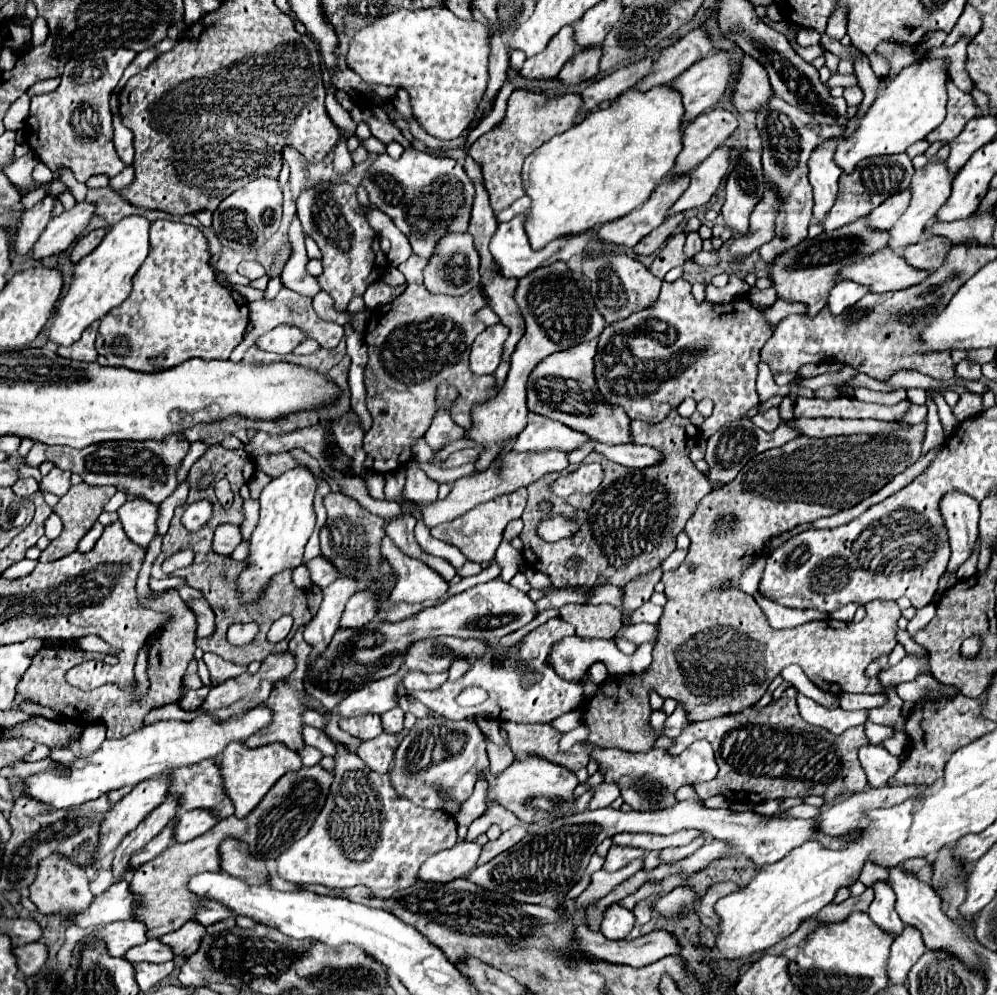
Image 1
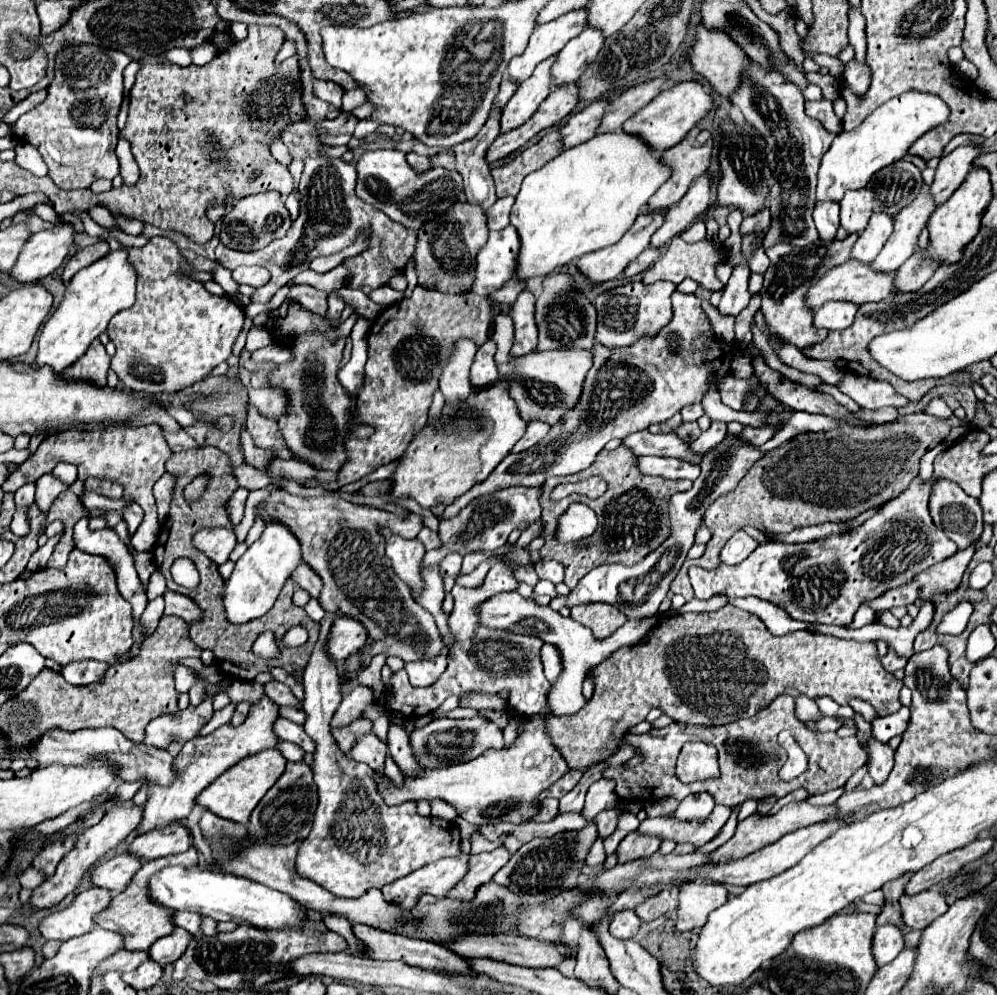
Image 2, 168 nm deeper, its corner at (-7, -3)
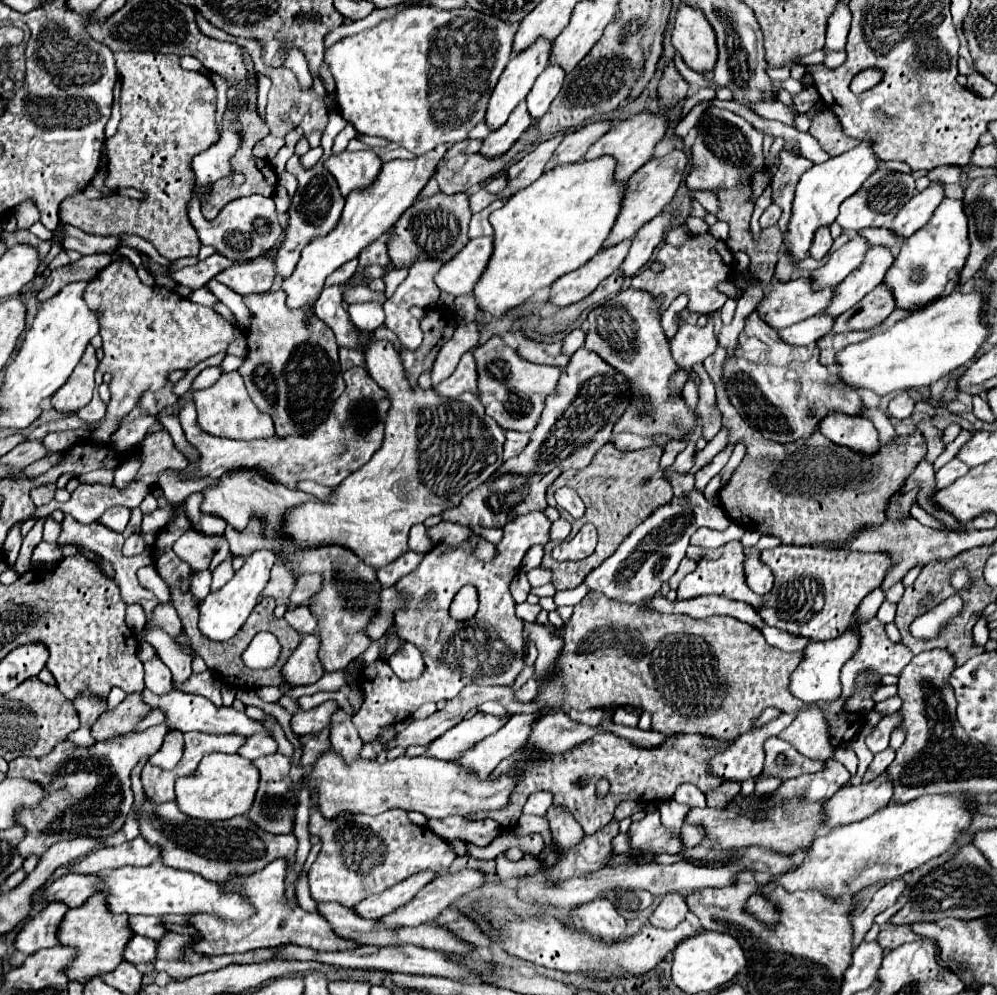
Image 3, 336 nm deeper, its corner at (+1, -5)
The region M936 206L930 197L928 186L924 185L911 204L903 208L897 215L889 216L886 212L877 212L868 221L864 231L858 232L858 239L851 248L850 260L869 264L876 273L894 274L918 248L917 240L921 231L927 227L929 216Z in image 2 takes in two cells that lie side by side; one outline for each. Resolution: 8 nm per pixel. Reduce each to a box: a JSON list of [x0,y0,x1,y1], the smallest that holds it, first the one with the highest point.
[[868,186,935,274],[850,212,894,264]]

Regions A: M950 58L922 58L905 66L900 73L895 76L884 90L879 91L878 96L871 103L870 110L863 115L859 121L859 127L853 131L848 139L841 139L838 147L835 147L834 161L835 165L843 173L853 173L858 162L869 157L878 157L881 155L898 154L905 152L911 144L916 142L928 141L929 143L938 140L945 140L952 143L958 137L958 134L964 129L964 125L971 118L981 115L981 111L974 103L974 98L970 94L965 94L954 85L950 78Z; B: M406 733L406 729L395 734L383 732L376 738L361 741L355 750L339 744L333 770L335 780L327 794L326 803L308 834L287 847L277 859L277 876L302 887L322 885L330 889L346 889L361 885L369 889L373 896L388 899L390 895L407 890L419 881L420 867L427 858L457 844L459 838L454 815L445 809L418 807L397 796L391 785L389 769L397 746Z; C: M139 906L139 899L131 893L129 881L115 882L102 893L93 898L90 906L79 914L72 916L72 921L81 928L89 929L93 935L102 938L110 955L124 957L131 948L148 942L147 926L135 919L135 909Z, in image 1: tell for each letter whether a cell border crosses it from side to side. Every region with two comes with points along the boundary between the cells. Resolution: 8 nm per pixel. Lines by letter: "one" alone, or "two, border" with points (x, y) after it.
A: two, border (950, 79), (945, 86), (946, 113), (944, 119), (924, 138)
B: two, border (354, 750), (371, 769), (378, 773), (388, 774)
C: two, border (134, 919), (116, 920), (99, 924), (91, 930)

